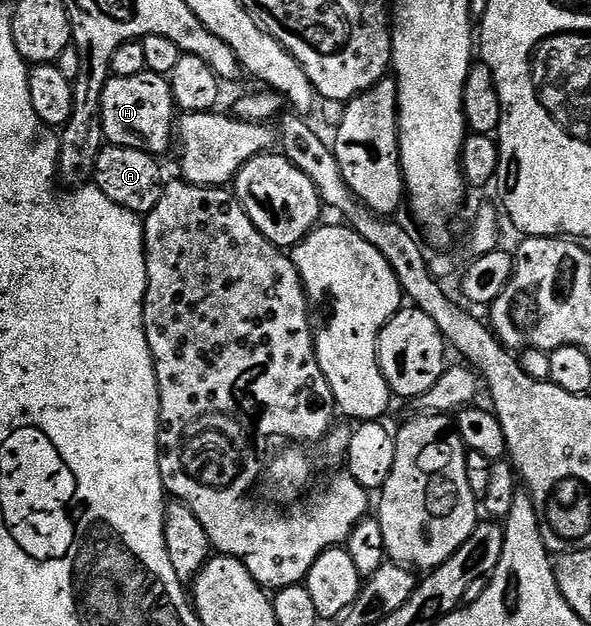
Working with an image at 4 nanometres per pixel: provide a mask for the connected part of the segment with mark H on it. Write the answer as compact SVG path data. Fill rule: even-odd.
M143 73L126 78L110 77L103 88L103 132L105 141L111 146L135 148L154 156L162 156L175 142L175 123L179 118L173 90L168 77Z

